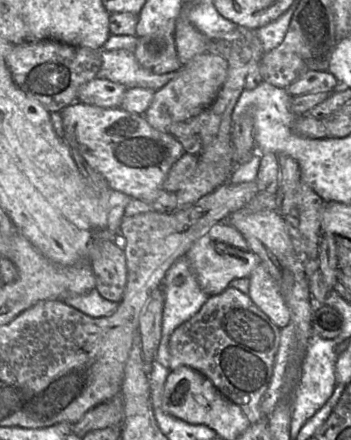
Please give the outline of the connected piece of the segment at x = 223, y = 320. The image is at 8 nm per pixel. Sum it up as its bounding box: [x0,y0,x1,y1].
[168,287,280,424]

